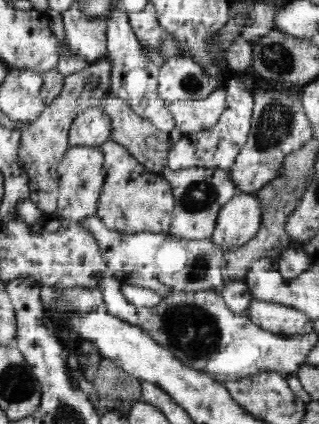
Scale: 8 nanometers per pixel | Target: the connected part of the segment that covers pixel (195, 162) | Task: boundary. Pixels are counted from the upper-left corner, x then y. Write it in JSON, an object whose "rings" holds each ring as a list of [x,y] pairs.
{"rings":[[[251,73],[235,74],[227,80],[223,85],[225,92],[227,92],[227,101],[223,113],[217,120],[217,123],[211,129],[205,129],[198,132],[197,135],[184,135],[179,141],[172,143],[171,151],[168,153],[168,165],[174,171],[192,168],[204,167],[211,169],[230,170],[235,164],[235,161],[240,153],[241,147],[247,143],[247,135],[251,129],[251,115],[253,115],[254,95],[252,92],[258,89],[260,83],[257,83]]]}

